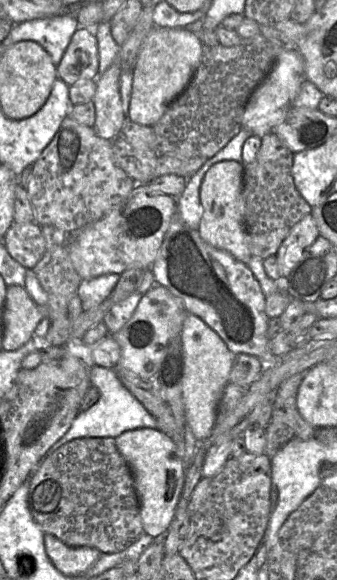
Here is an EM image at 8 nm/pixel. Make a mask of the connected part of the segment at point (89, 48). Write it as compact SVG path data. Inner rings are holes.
M79 28L57 65L57 77L70 87L81 81L96 79L99 73L97 38L89 28Z

